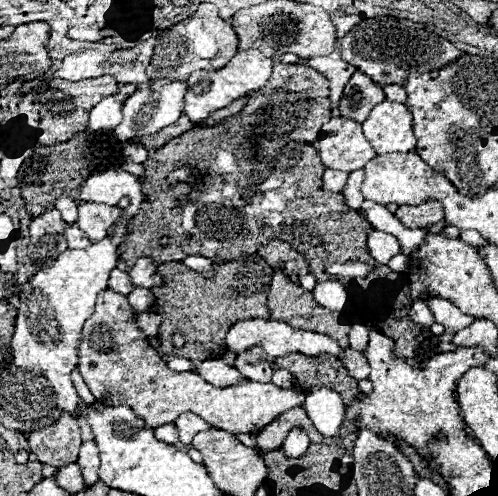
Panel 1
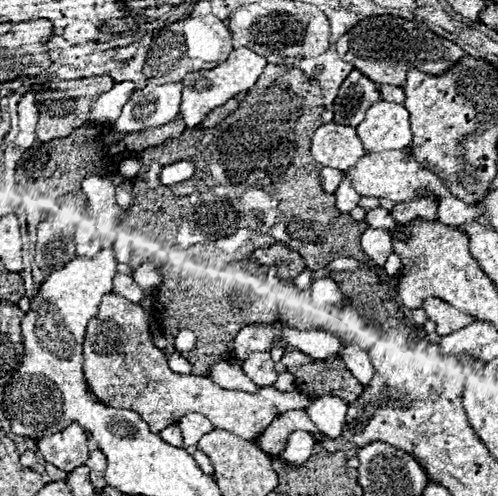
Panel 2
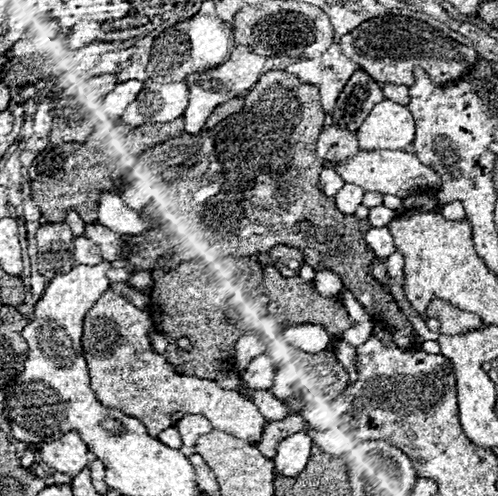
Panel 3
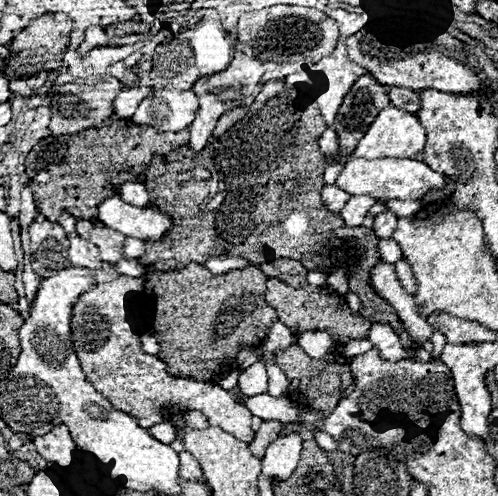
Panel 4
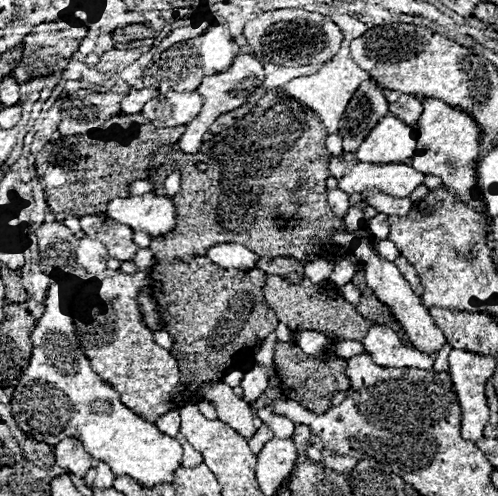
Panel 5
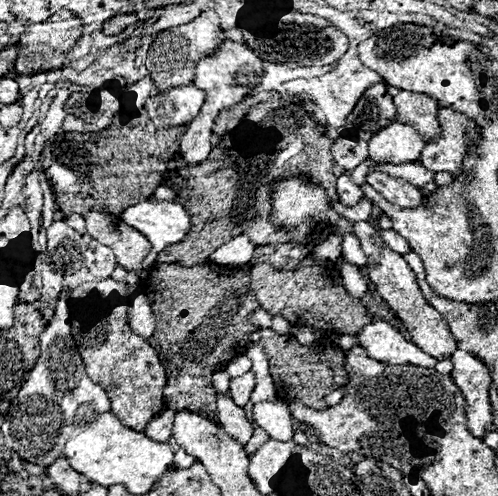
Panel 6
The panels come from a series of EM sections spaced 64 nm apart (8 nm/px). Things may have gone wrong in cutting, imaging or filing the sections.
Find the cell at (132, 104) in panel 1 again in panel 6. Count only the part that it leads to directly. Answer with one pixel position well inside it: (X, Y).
(171, 107)

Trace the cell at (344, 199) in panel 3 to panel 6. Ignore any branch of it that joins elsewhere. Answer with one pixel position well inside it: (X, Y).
(362, 213)

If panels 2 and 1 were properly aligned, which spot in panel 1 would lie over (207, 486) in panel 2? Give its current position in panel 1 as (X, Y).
(202, 484)

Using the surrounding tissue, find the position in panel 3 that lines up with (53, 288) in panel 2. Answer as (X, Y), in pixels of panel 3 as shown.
(52, 290)

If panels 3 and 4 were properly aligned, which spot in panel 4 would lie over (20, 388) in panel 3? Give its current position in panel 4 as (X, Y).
(8, 379)

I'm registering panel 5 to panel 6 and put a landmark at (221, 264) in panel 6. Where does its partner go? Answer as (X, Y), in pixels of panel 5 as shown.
(227, 264)

